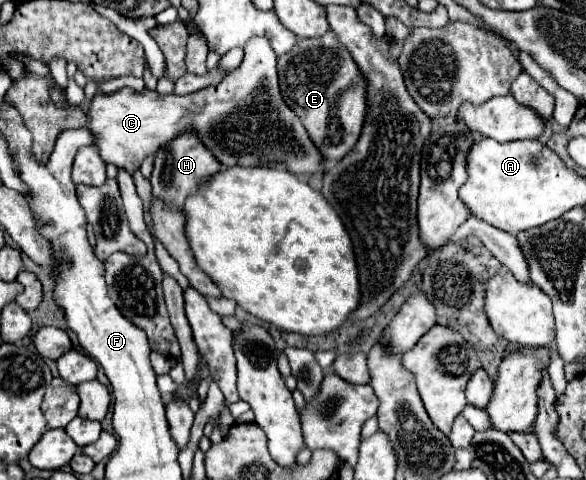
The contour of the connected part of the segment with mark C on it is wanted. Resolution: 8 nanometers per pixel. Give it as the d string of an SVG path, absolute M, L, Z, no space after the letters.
M251 38L241 66L219 84L177 96L123 88L111 96L97 94L87 110L89 130L107 164L135 172L147 156L183 132L195 132L223 166L283 166L293 174L325 174L323 154L311 144L299 116L287 108L277 80L277 58L265 38Z

